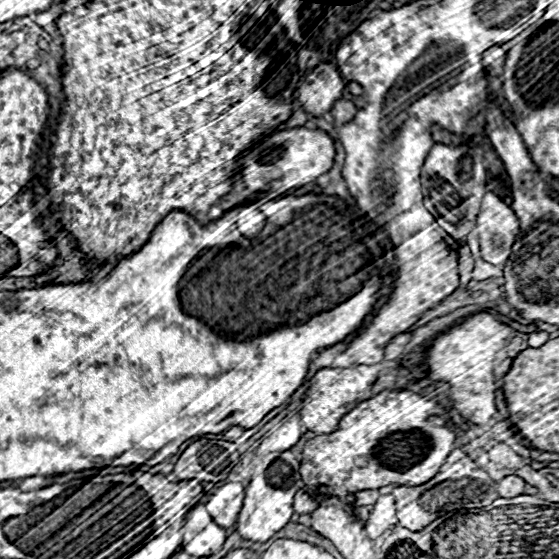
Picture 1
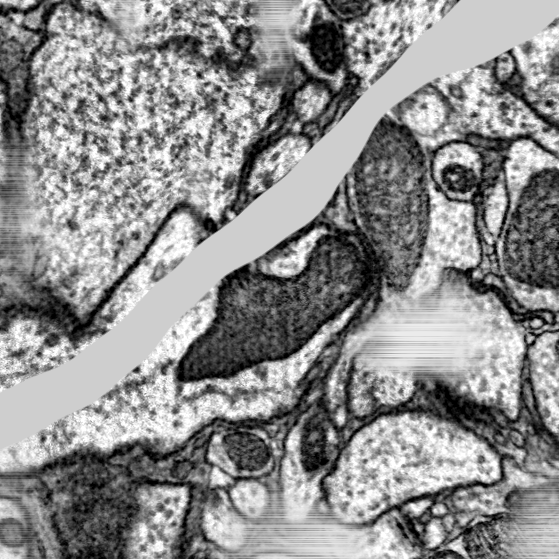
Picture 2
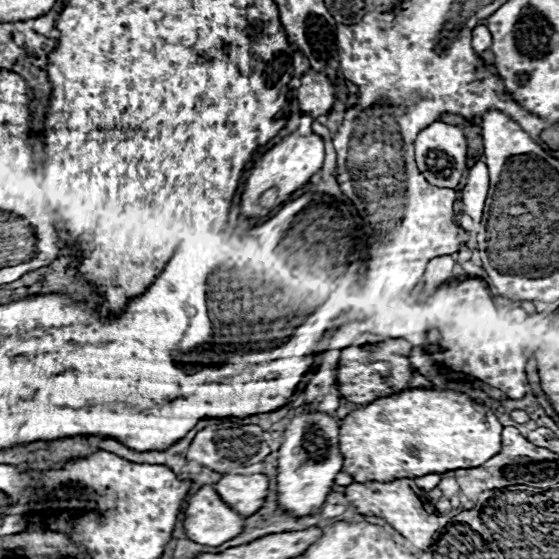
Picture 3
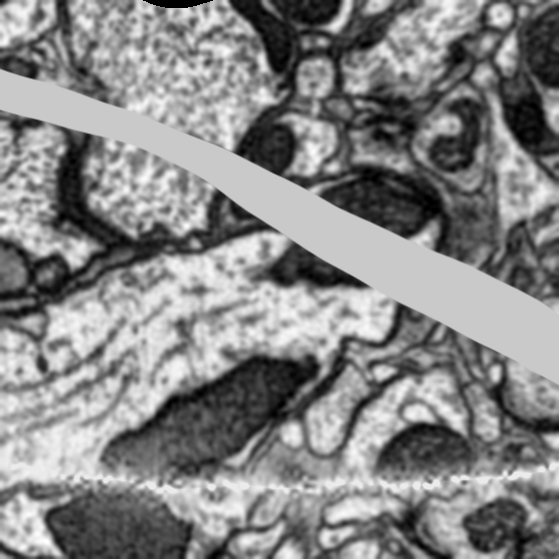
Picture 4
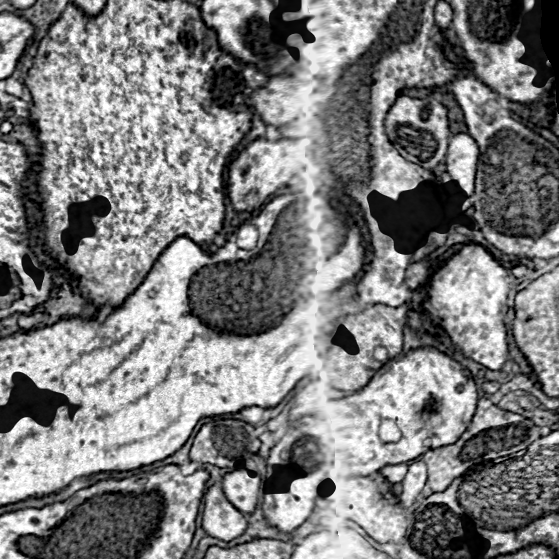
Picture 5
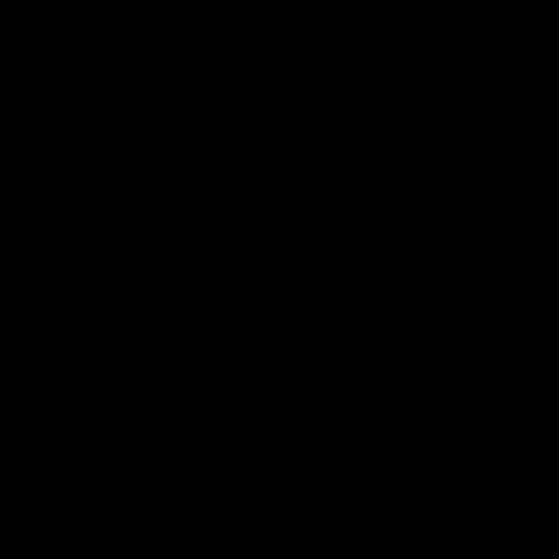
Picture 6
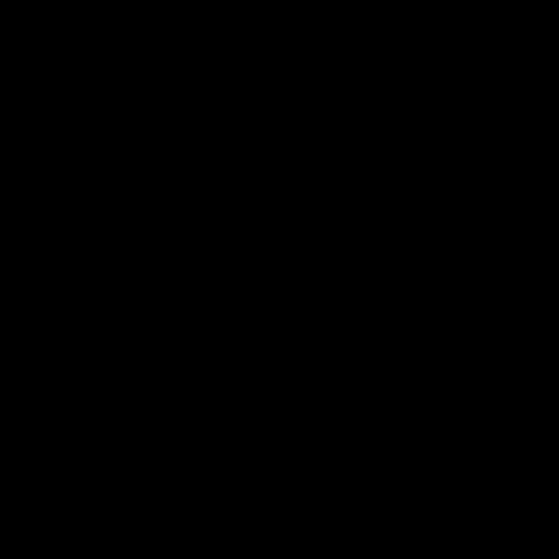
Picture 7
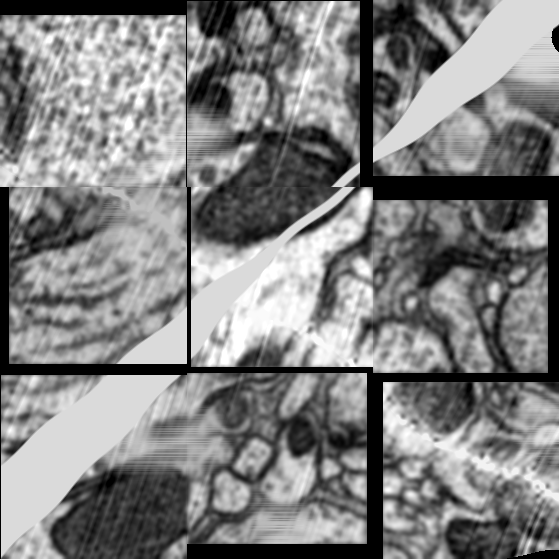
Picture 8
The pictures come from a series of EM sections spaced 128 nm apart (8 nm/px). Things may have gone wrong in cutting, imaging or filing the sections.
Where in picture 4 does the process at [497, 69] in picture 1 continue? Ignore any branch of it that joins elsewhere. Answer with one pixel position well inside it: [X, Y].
[499, 16]

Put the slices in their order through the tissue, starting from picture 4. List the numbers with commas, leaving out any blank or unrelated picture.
4, 8, 1, 5, 3, 2

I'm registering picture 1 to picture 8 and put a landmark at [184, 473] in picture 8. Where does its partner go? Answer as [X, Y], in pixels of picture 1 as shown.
[157, 492]

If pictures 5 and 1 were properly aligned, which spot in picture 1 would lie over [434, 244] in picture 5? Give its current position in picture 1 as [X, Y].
[439, 308]

